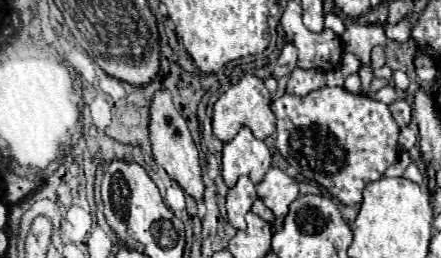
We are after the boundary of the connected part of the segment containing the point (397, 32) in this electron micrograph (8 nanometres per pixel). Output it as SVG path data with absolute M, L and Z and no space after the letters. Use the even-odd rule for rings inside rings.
M406 16L400 24L388 26L388 28L386 28L386 36L392 38L392 40L398 40L398 42L408 40L408 38L410 38L410 30L412 30L412 22L414 22L414 18L412 18L412 16Z

